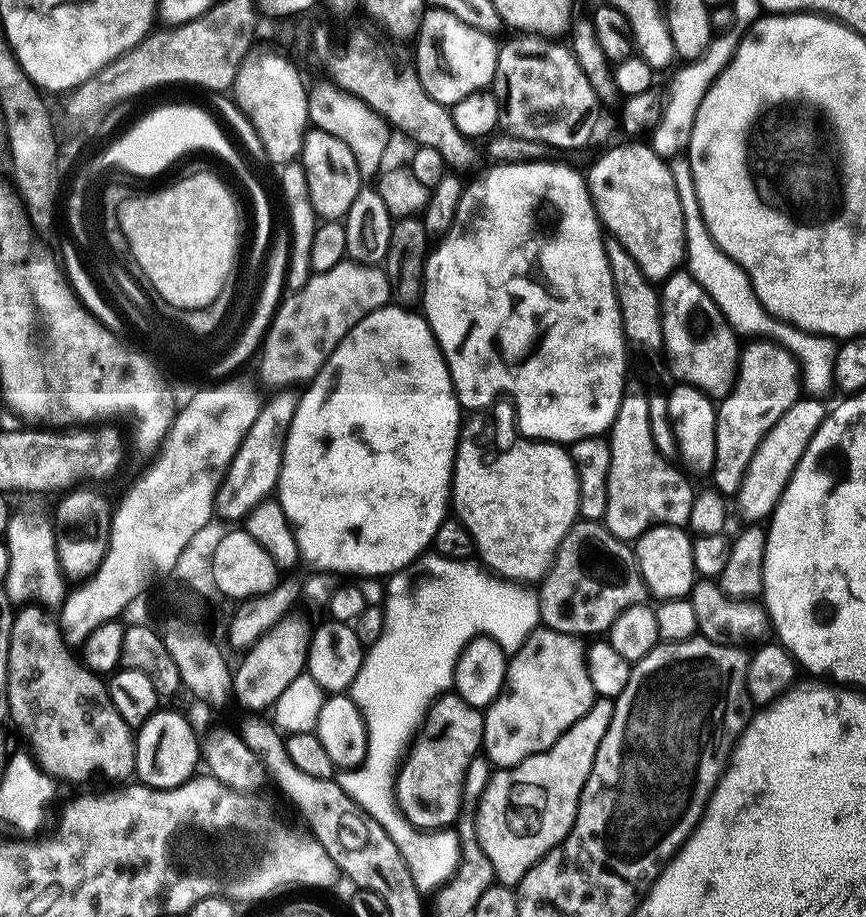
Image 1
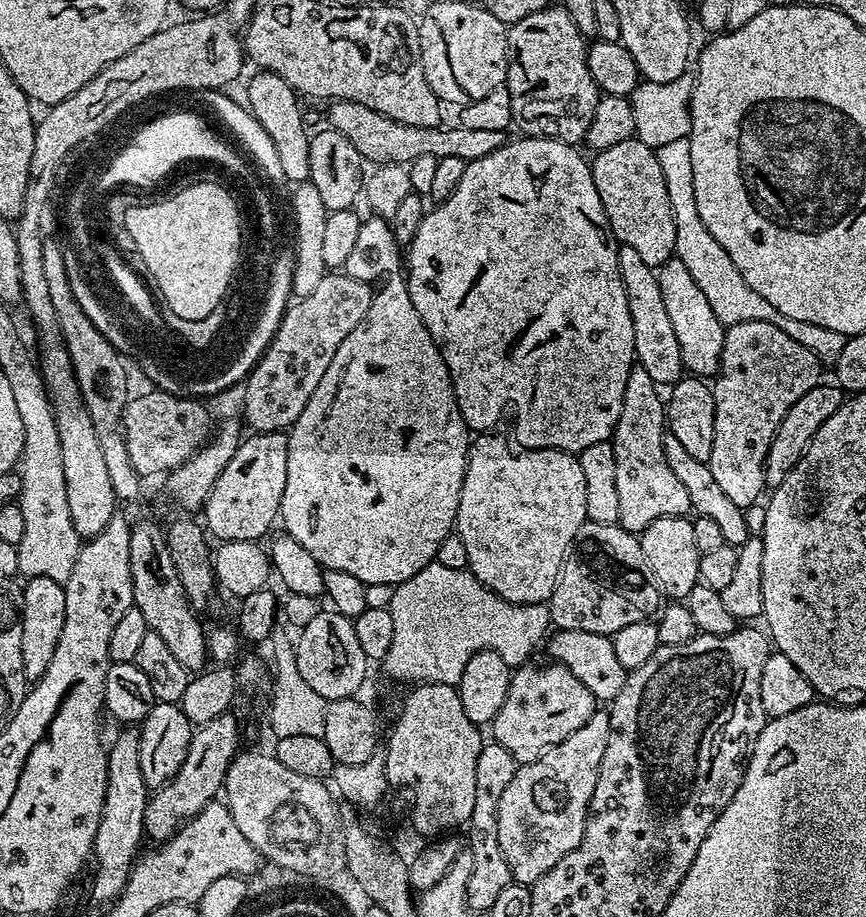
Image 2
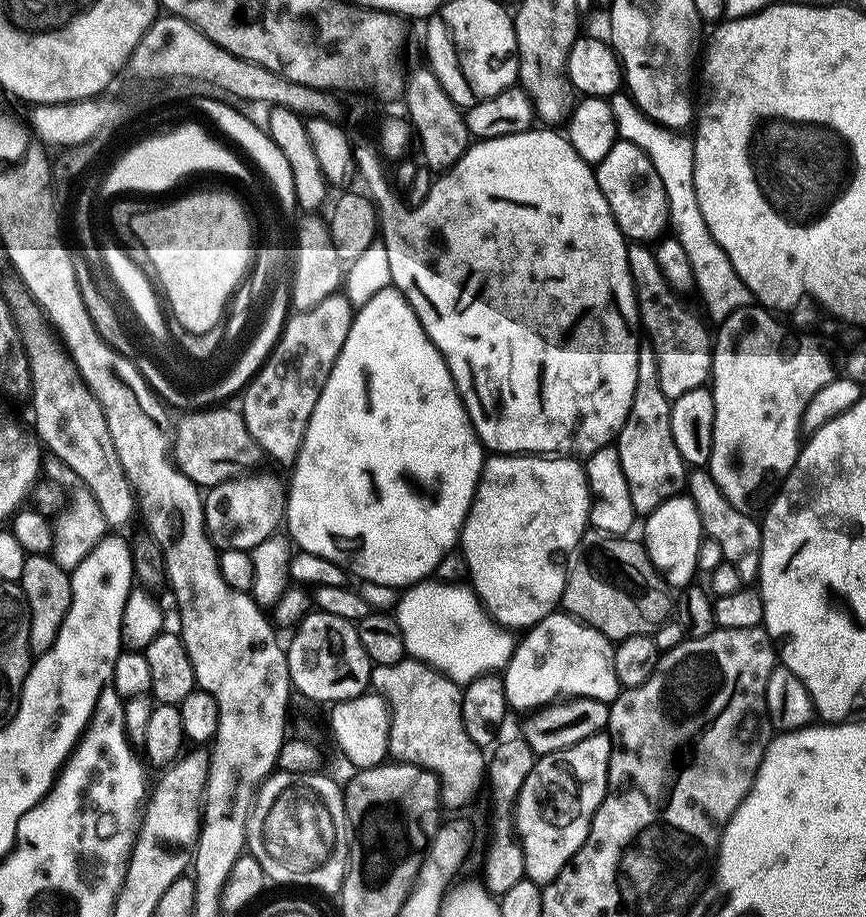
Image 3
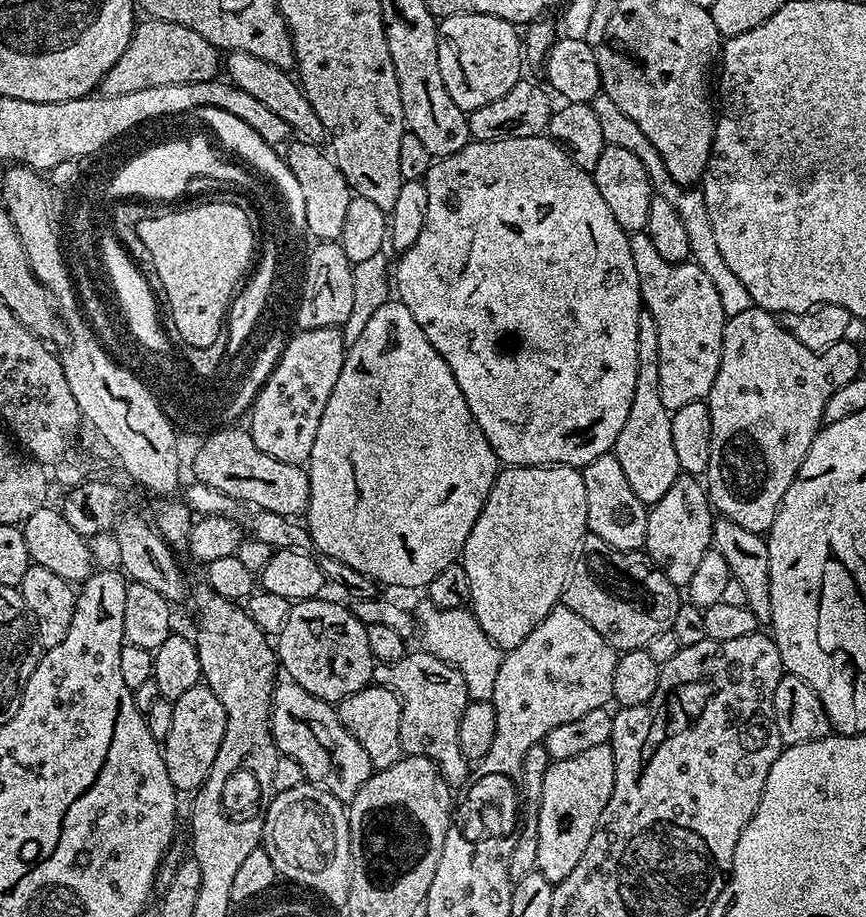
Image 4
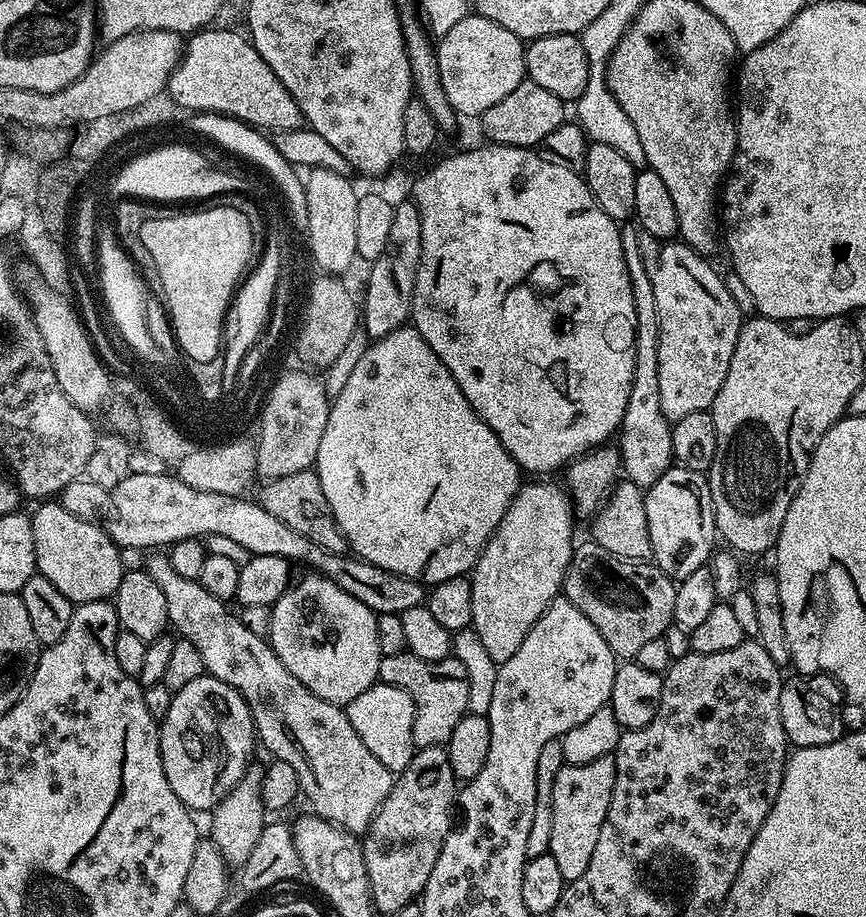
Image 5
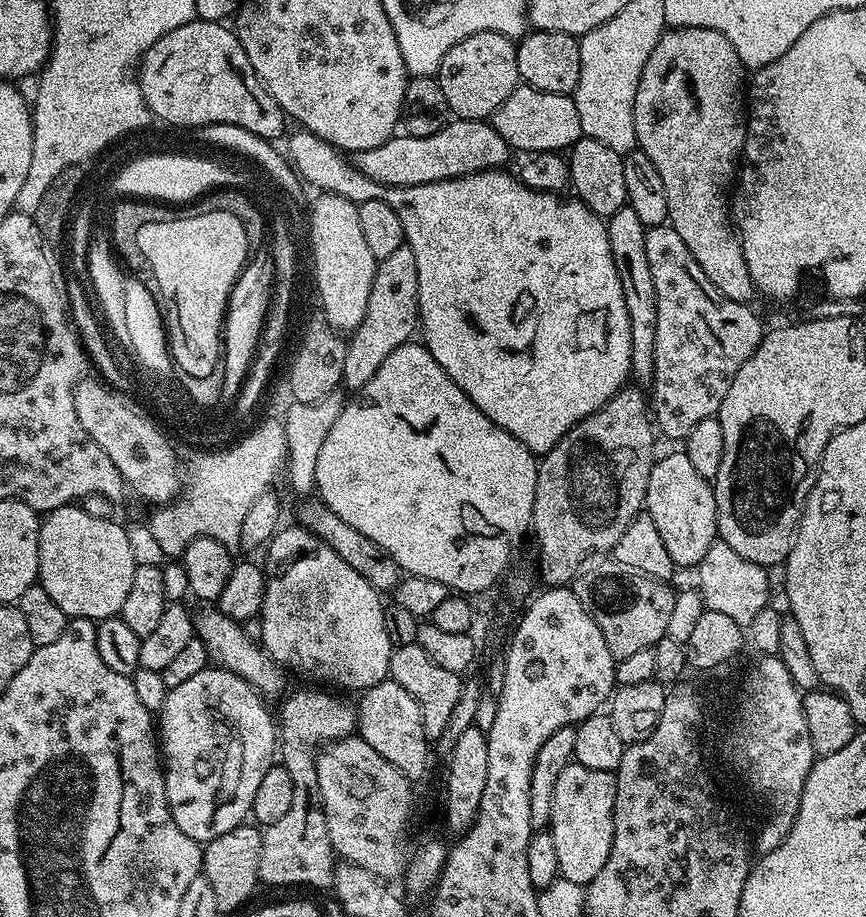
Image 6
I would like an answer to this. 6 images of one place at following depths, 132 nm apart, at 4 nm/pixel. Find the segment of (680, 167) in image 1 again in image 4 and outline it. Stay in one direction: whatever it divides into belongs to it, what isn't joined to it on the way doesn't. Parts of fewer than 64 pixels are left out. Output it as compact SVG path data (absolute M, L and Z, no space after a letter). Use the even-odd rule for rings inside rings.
M601 94L591 101L591 105L598 114L598 122L602 125L605 141L630 150L630 154L638 154L638 158L642 158L642 166L646 166L646 170L650 174L655 195L666 198L666 202L670 202L670 206L674 206L674 210L678 210L678 218L682 218L682 226L686 228L686 238L690 240L691 263L702 266L702 270L710 278L710 282L714 282L714 290L718 290L718 299L722 301L725 317L742 314L744 308L753 307L750 290L746 290L742 286L742 278L738 278L738 274L734 274L734 270L730 270L726 258L722 258L722 250L718 250L714 229L710 226L710 214L706 214L703 191L682 186L670 178L670 174L666 170L666 162L662 162L662 154L658 154L658 150L654 148L650 138L646 138L646 134L642 134L642 130L638 130L637 124L630 122L630 118L626 118L626 114L622 114L622 110L618 110L618 106L614 106L610 97Z

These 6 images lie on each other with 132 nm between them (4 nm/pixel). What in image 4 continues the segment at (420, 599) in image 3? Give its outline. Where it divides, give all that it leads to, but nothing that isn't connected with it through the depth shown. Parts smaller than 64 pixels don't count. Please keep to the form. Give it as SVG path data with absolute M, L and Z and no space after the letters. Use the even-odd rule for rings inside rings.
M431 602L423 603L414 608L418 636L419 639L424 639L423 647L463 674L471 699L491 700L494 694L494 678L498 678L500 669L502 649L489 638L486 630L482 630L482 626L478 626L476 617L467 607L440 608Z

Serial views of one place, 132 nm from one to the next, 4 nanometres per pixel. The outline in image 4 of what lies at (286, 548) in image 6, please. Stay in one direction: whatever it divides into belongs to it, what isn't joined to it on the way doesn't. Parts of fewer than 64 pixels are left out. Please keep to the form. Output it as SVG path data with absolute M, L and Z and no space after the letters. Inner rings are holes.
M324 599L298 600L292 604L286 626L282 626L278 637L278 660L283 671L285 668L292 675L289 677L307 692L320 700L339 702L373 683L374 661L370 654L370 642L366 642L366 625L353 614L351 607L344 605L343 608L332 600Z

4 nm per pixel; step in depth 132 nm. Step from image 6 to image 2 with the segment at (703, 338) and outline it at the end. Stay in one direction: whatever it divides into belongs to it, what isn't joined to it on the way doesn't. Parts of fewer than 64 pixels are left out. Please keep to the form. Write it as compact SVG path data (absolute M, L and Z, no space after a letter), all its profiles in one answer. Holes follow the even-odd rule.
M620 244L618 254L618 270L622 274L622 286L626 290L626 298L630 306L630 322L634 322L635 363L657 386L671 386L679 382L686 369L682 360L682 350L678 348L678 337L674 334L674 326L670 322L670 314L666 314L666 302L662 302L662 290L658 286L656 272L634 249Z

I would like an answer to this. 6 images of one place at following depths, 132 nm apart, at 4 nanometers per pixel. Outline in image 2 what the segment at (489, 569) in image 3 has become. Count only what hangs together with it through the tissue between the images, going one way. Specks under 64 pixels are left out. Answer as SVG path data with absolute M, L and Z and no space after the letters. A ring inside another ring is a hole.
M480 434L469 443L466 474L462 482L462 490L458 498L458 514L454 525L455 535L462 538L466 545L467 571L478 578L492 592L498 593L503 600L511 604L543 604L552 597L556 580L560 577L560 567L564 565L564 555L572 544L574 534L588 520L586 514L586 478L582 474L579 459L573 453L563 452L561 448L525 448L511 452L500 440L495 440L492 434Z

